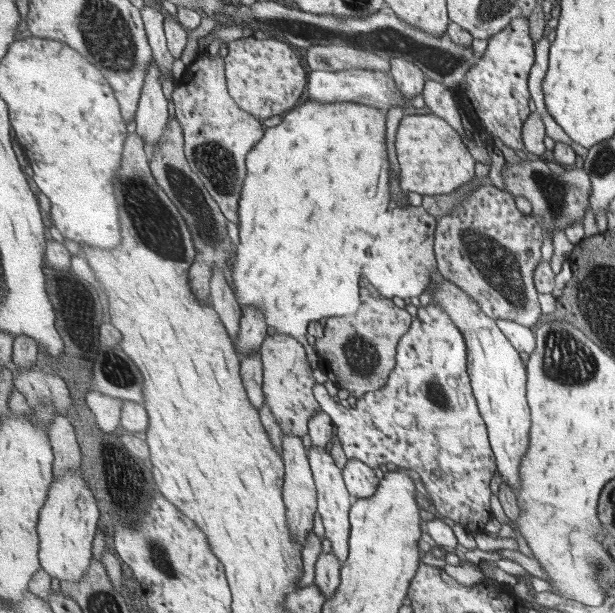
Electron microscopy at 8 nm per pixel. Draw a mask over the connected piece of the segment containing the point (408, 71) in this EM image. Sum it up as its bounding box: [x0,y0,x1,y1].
[390,57,427,100]

